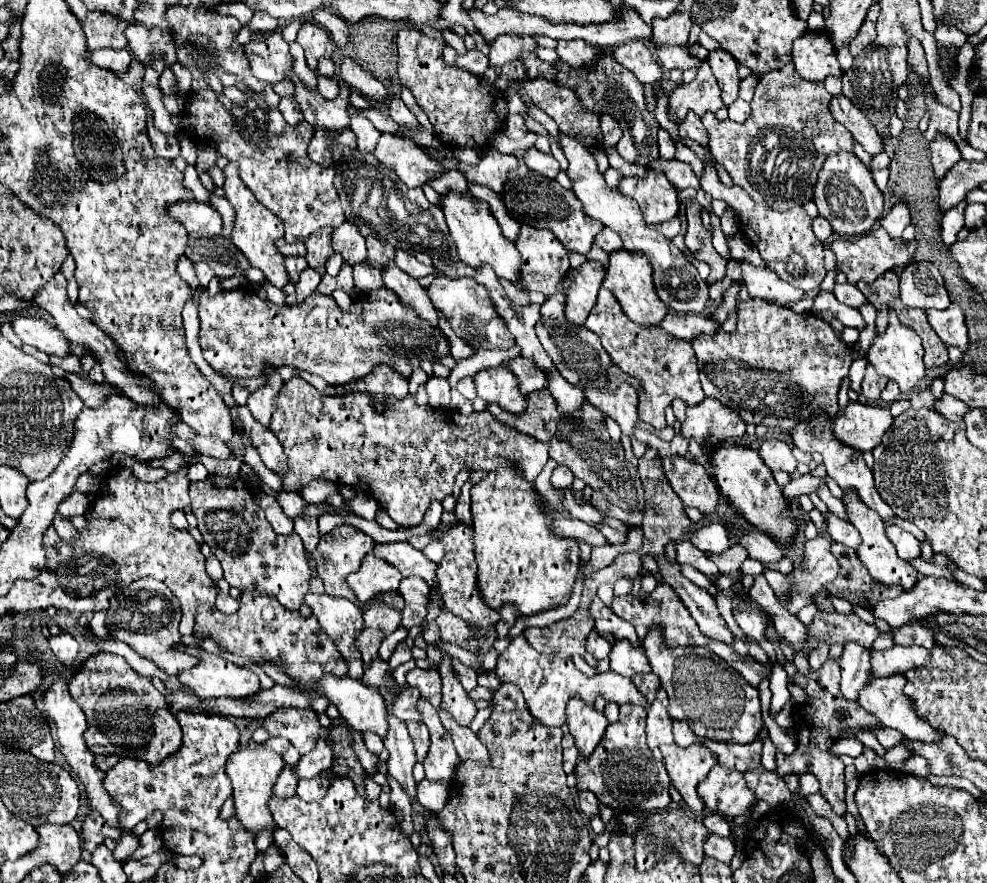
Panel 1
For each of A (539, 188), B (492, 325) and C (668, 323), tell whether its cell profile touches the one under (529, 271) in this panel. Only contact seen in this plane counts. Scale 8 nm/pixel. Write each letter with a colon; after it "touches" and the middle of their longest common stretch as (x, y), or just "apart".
A: touches (550, 232)
B: apart
C: apart

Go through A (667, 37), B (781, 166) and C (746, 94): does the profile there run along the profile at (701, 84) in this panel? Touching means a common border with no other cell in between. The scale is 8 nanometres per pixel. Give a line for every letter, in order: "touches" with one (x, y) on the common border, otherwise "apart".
A: apart
B: touches (709, 111)
C: apart

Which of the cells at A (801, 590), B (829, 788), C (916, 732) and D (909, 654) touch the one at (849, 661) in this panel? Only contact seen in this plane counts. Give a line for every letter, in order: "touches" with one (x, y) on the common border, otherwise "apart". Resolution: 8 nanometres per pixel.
A: apart
B: touches (839, 684)
C: touches (863, 688)
D: touches (870, 664)

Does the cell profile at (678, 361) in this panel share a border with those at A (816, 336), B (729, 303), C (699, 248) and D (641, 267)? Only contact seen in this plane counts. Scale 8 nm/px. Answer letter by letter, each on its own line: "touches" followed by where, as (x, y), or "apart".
A: touches (697, 368)
B: apart
C: apart
D: touches (623, 310)

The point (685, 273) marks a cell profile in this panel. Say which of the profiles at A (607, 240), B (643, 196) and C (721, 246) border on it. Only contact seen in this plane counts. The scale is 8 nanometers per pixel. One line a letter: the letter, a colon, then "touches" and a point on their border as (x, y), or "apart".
A: touches (617, 233)
B: touches (636, 202)
C: apart

